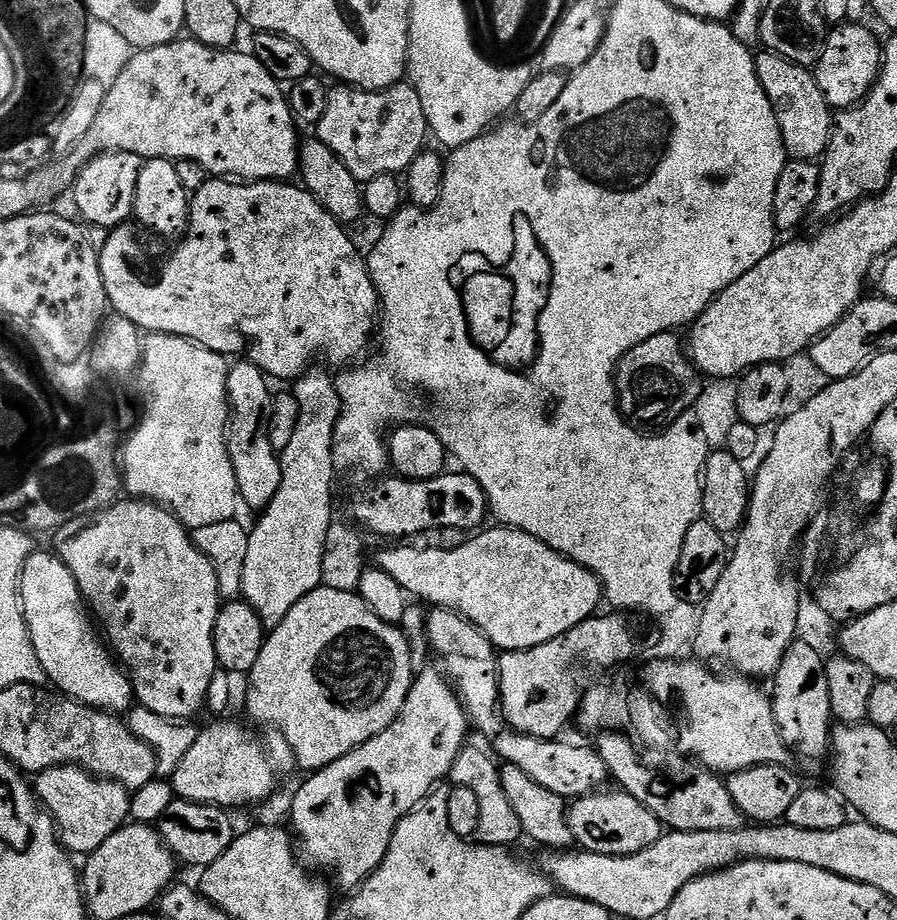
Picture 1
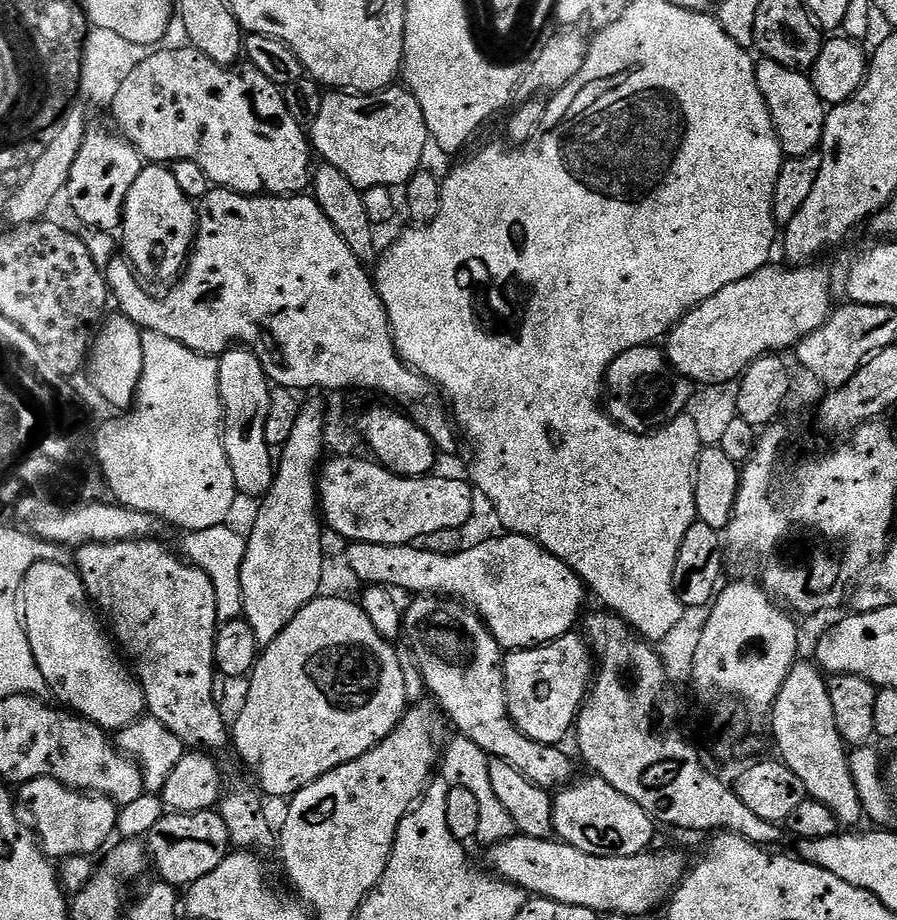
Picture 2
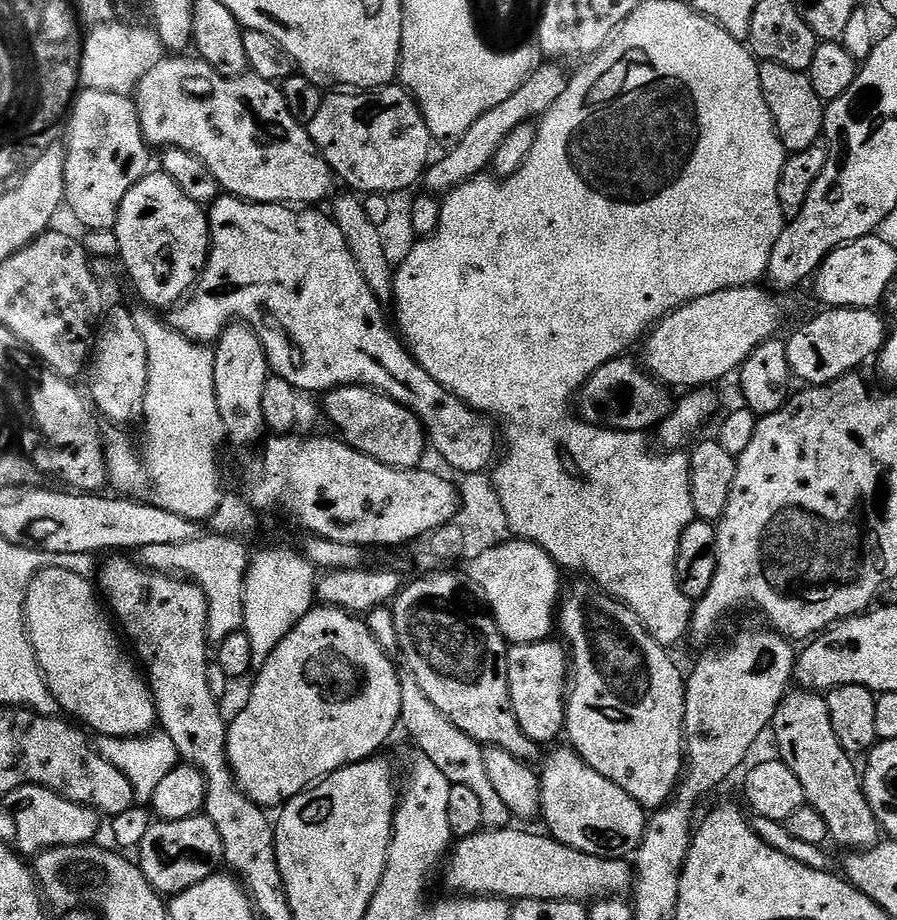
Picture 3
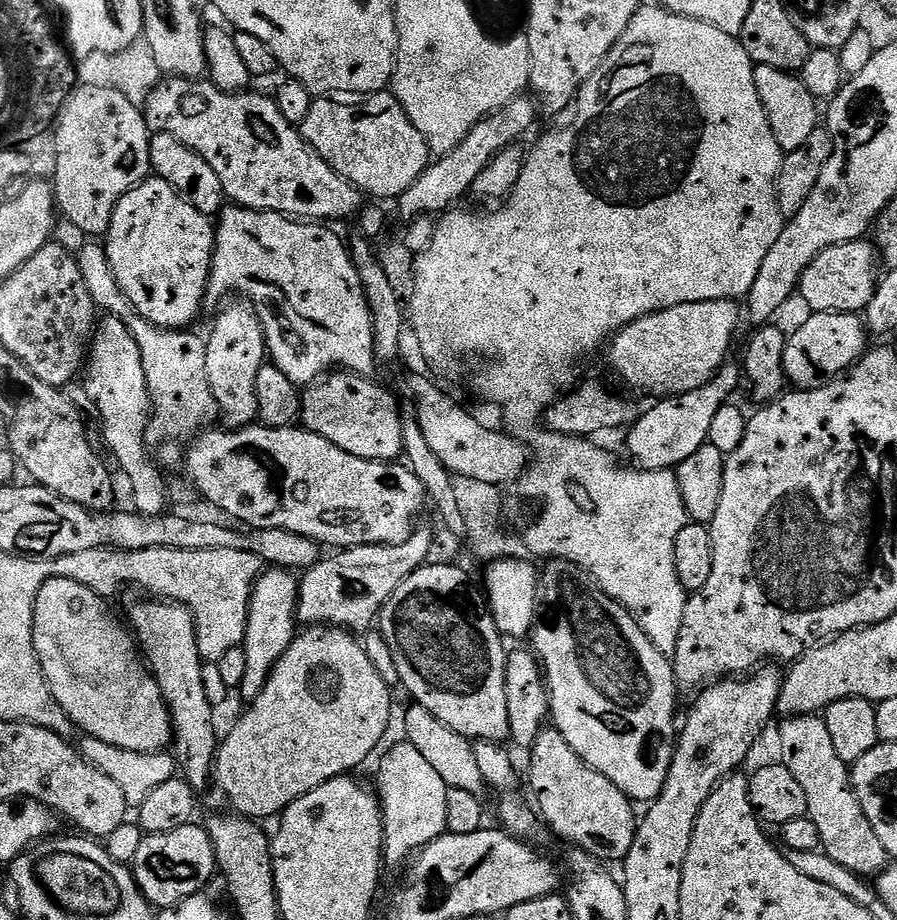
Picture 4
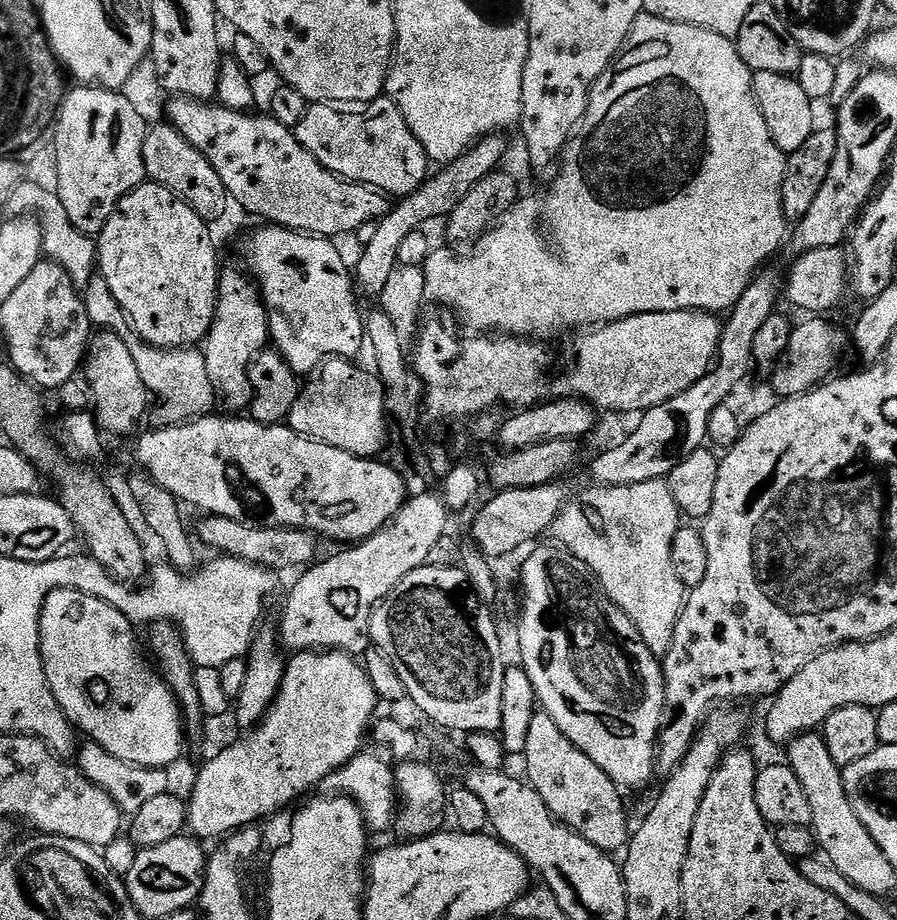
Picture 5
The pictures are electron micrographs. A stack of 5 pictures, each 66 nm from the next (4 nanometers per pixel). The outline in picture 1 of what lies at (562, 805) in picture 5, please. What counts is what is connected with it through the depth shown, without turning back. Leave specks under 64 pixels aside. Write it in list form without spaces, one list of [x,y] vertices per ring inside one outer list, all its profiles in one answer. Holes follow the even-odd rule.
[[[597,790],[590,796],[581,796],[571,801],[568,808],[568,825],[572,831],[572,839],[585,852],[606,854],[607,856],[629,856],[646,850],[662,835],[662,825],[659,818],[638,798],[623,790],[608,792]]]

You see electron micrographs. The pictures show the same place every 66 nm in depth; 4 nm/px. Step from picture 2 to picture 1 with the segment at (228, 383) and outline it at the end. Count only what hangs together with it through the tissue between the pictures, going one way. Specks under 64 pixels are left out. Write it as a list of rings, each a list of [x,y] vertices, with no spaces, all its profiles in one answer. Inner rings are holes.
[[[244,358],[233,363],[228,370],[228,453],[234,466],[236,491],[246,505],[262,510],[278,494],[278,486],[282,486],[282,466],[274,446],[270,446],[268,423],[272,413],[274,392],[268,389],[269,377],[257,364]]]

